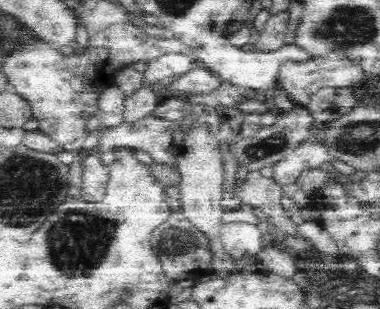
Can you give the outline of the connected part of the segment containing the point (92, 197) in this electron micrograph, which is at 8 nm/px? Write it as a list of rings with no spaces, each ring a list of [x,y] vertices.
[[[96,155],[84,159],[82,165],[82,199],[88,203],[100,203],[106,197],[110,181],[110,167],[104,165]]]

